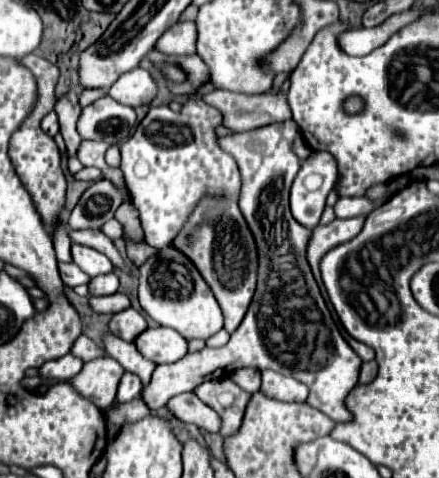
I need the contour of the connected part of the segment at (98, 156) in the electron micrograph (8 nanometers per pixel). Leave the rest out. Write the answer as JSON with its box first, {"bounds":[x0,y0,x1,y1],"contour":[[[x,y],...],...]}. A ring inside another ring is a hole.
{"bounds":[78,141,120,179],"contour":[[[82,141],[80,149],[78,149],[78,159],[82,161],[82,165],[94,165],[100,167],[104,171],[104,177],[110,179],[110,175],[116,175],[120,169],[112,169],[104,163],[104,153],[110,145],[106,141]]]}

